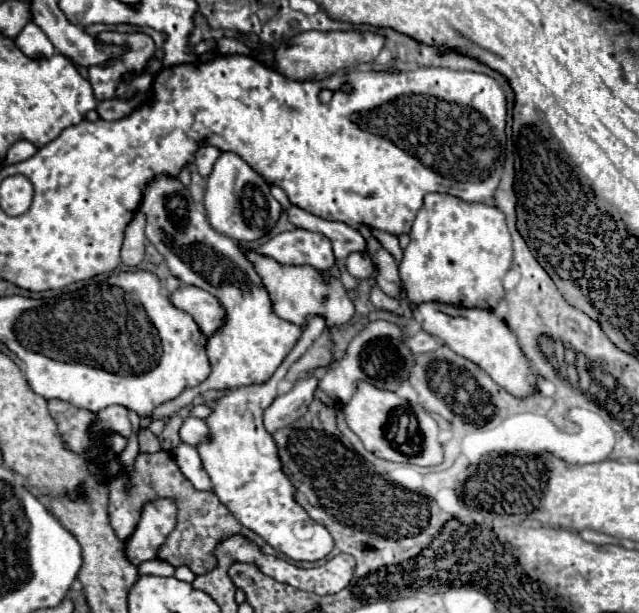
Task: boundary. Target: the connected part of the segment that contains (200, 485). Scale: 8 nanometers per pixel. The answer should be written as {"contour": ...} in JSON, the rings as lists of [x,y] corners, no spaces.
{"contour":[[[181,443],[175,451],[175,461],[184,476],[191,481],[192,485],[201,491],[212,489],[211,481],[203,468],[200,456],[195,447]]]}

